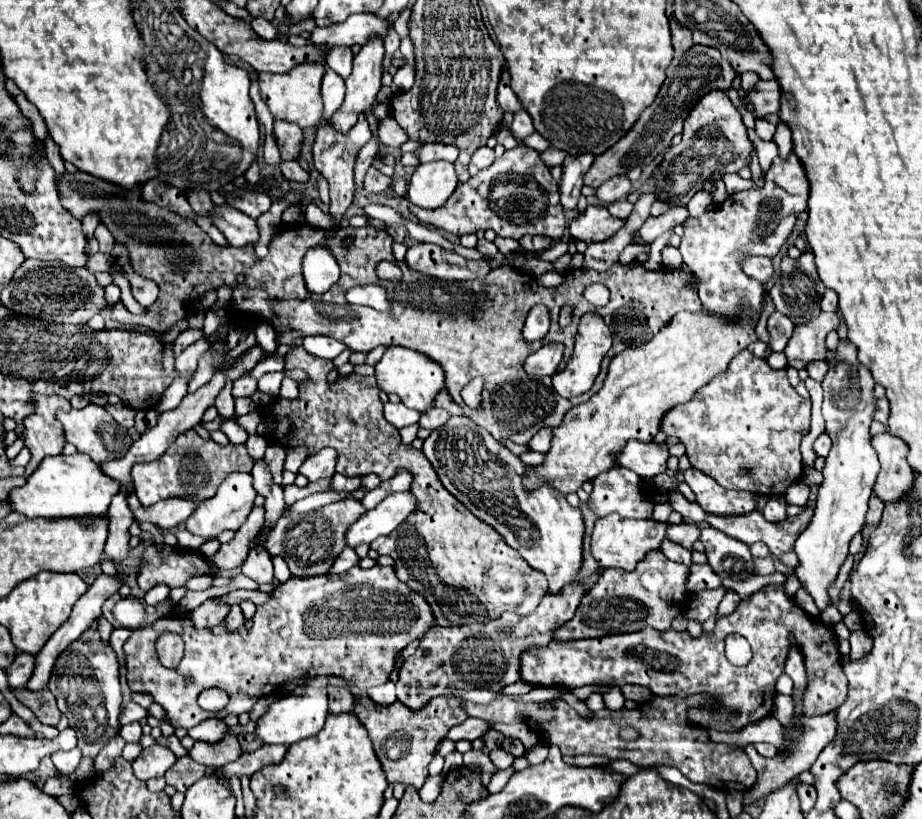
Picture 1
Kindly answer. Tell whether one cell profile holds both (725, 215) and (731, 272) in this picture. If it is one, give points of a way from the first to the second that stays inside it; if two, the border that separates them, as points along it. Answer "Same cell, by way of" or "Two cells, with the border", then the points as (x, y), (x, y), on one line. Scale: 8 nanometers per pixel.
Same cell, by way of (728, 240), (723, 259)

